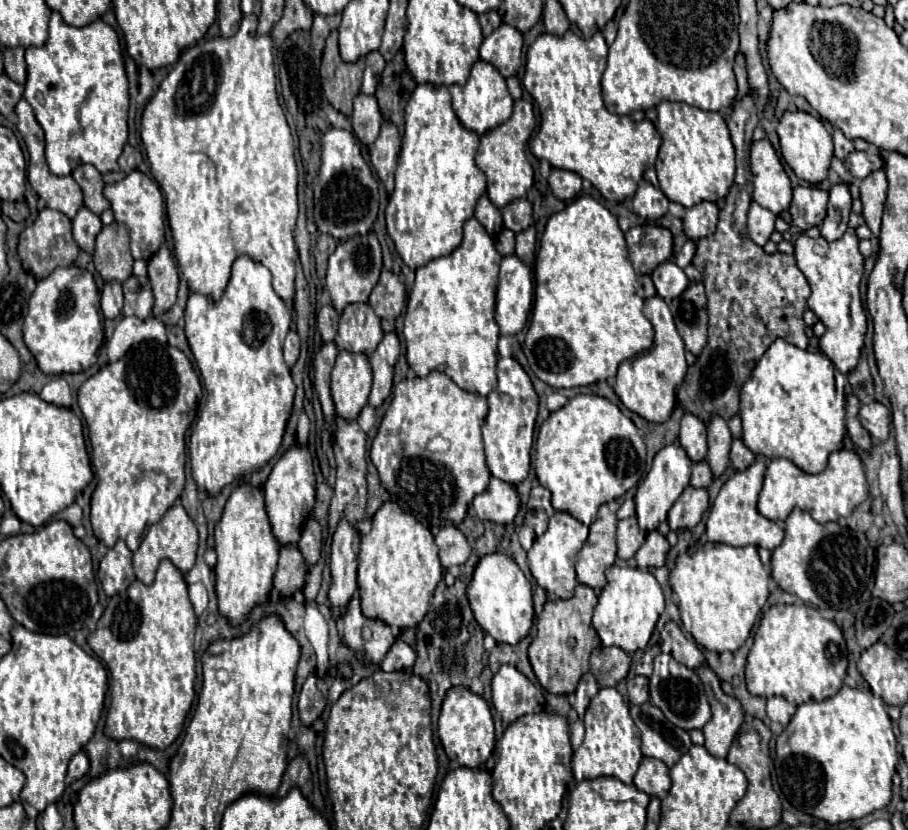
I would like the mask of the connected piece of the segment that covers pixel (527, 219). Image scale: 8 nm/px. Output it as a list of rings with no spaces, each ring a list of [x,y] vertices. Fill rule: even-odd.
[[[526,198],[514,200],[506,204],[506,208],[502,208],[502,216],[506,228],[510,228],[512,232],[522,232],[532,224],[532,206]]]

